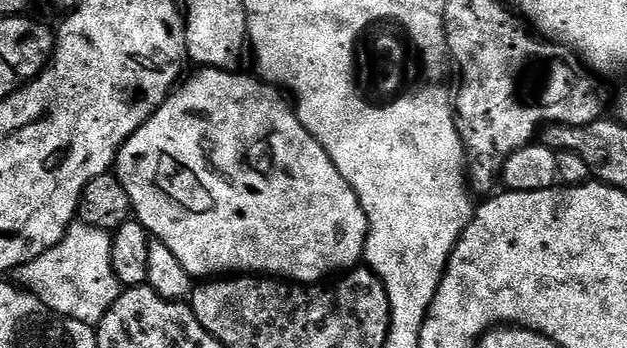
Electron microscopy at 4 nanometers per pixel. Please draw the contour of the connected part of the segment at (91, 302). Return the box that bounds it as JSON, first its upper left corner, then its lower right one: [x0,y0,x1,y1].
[16,221,119,325]

